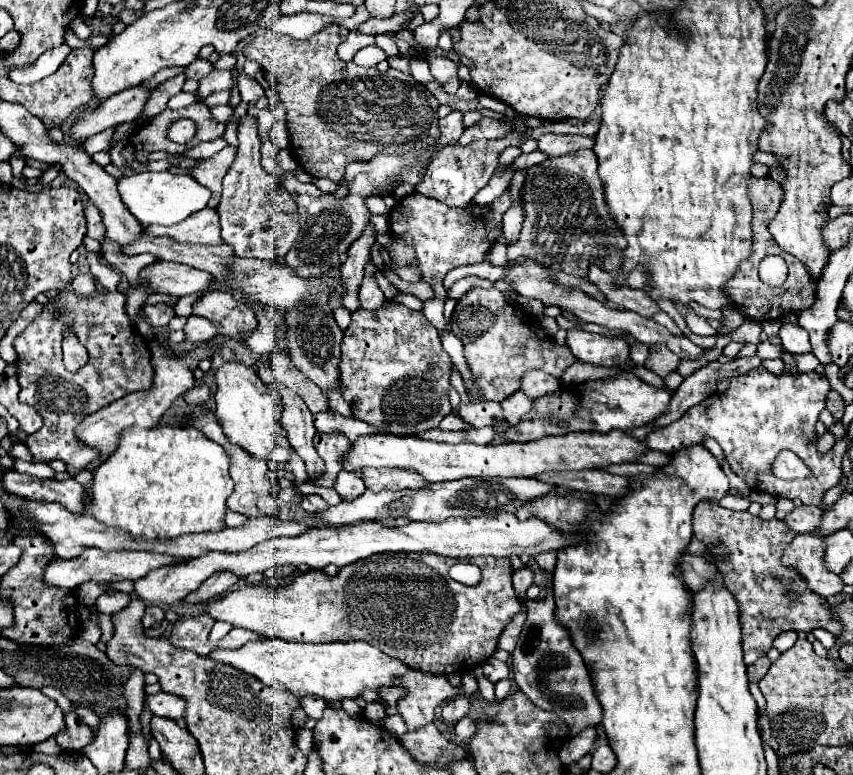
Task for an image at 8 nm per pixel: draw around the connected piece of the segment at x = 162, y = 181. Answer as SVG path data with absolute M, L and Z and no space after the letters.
M135 173L131 177L121 177L119 195L143 227L175 225L187 219L191 213L207 207L207 201L211 199L211 191L185 173Z

